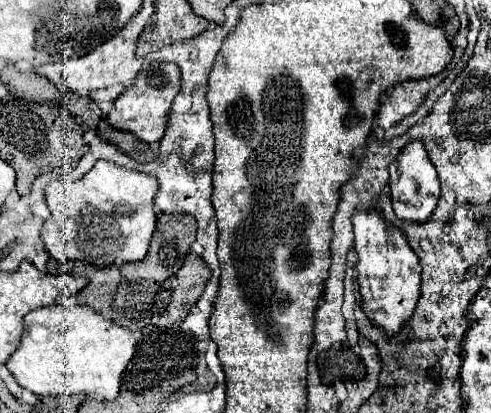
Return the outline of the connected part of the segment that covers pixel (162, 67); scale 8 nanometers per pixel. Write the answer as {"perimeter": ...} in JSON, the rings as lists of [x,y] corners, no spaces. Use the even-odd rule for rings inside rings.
{"perimeter":[[[154,63],[148,69],[142,69],[136,81],[124,89],[124,93],[116,99],[114,111],[108,113],[108,123],[116,129],[130,131],[138,139],[146,143],[156,143],[162,139],[162,131],[166,129],[166,113],[170,111],[172,99],[180,91],[180,69],[174,63]]]}

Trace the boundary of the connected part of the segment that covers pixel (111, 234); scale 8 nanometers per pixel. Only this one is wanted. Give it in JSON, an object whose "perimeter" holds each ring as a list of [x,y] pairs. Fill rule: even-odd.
{"perimeter":[[[100,159],[82,179],[68,181],[66,177],[58,177],[48,183],[46,203],[52,211],[52,215],[50,215],[50,219],[44,221],[40,237],[44,239],[48,251],[52,255],[56,255],[58,259],[80,259],[80,261],[94,263],[98,267],[108,267],[110,263],[122,265],[122,263],[130,263],[130,261],[140,261],[140,259],[144,259],[150,237],[156,229],[156,215],[154,215],[154,201],[152,201],[156,191],[158,191],[158,181],[154,177],[140,173],[138,169],[130,169],[128,165],[116,165],[116,163]],[[110,195],[112,195],[112,215],[84,219],[84,213],[94,213],[94,203],[98,199],[106,201]]]}

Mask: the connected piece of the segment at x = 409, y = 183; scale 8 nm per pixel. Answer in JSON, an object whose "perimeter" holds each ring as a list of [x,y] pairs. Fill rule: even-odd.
{"perimeter":[[[410,141],[398,157],[390,163],[390,195],[392,195],[392,207],[398,219],[408,219],[408,221],[426,221],[430,213],[436,207],[436,201],[440,197],[440,183],[436,169],[432,161],[428,159],[424,143]]]}

